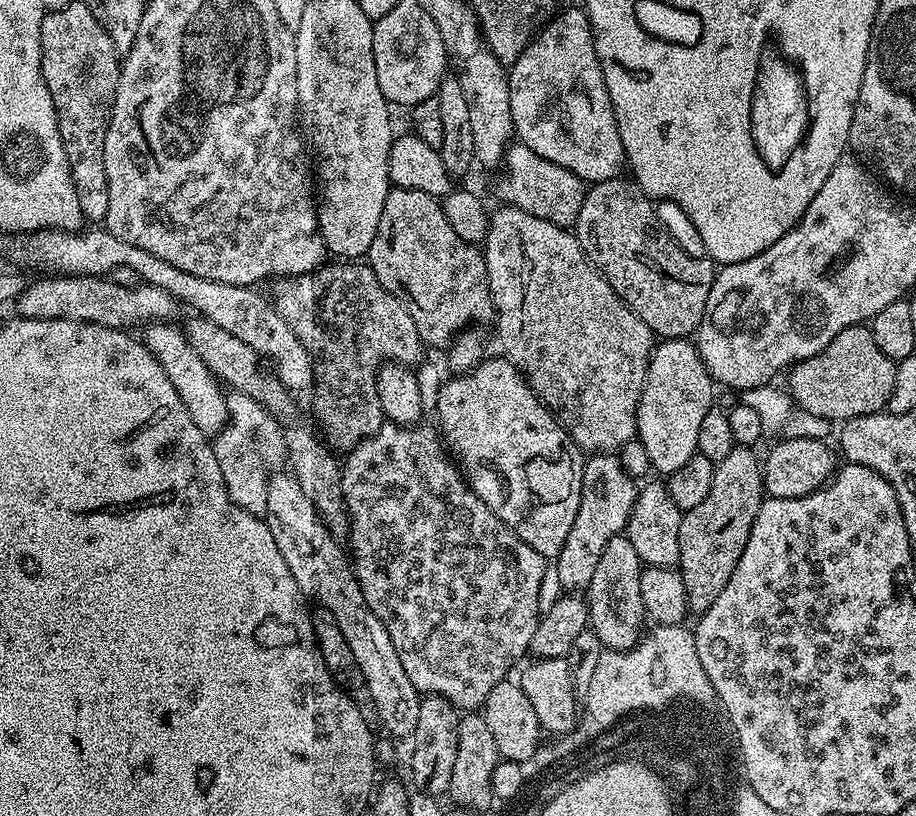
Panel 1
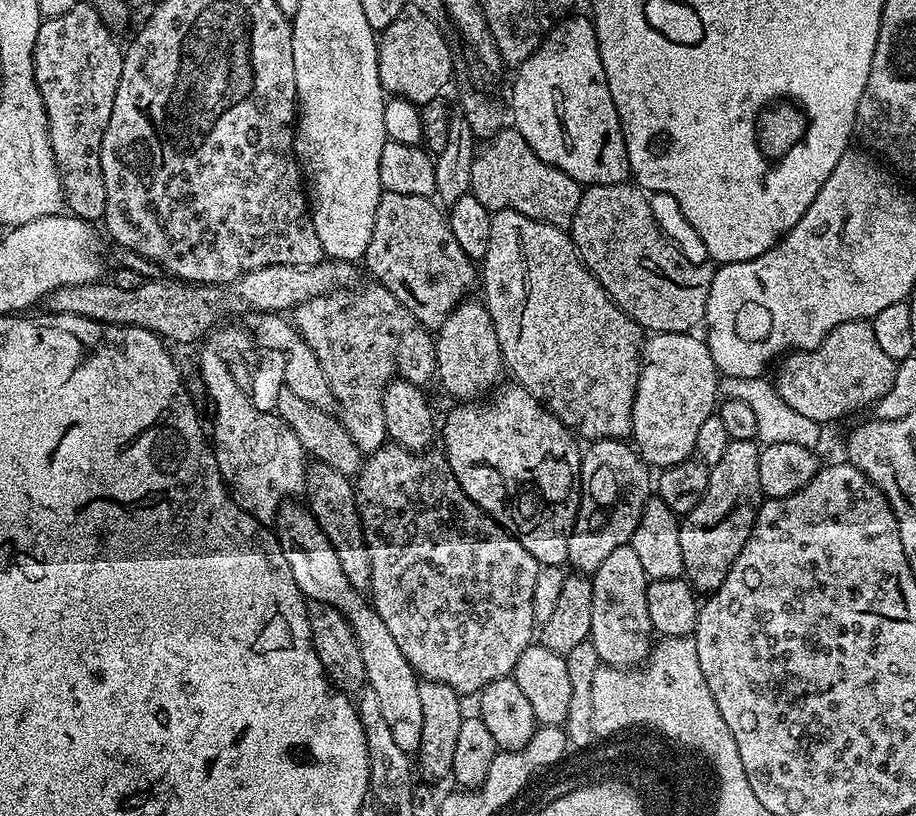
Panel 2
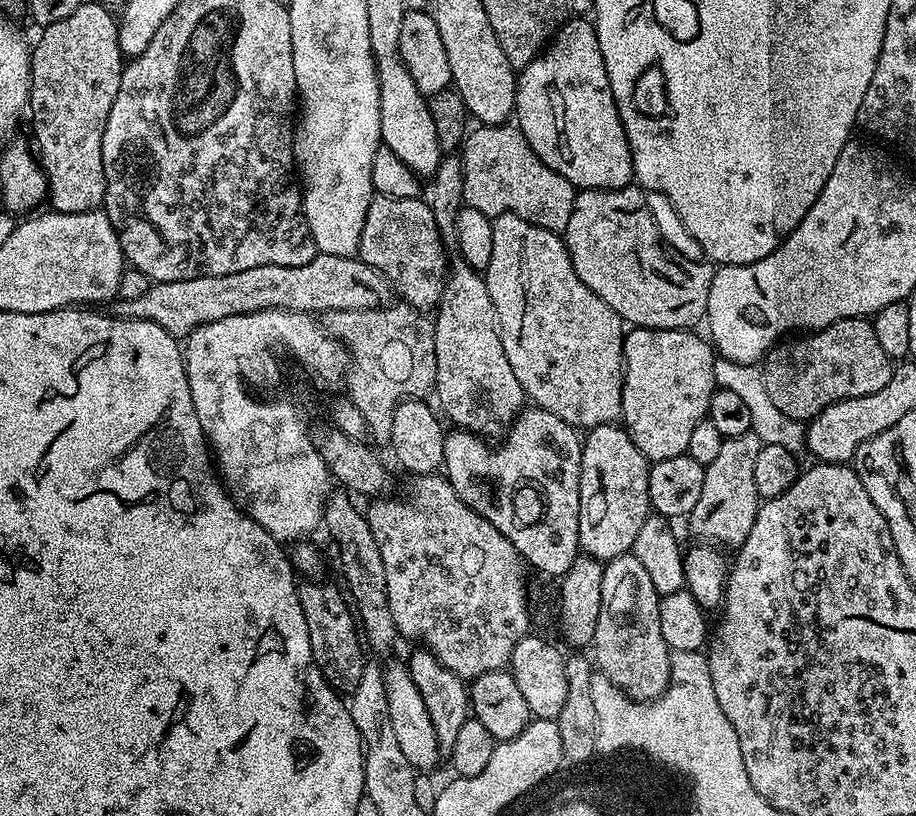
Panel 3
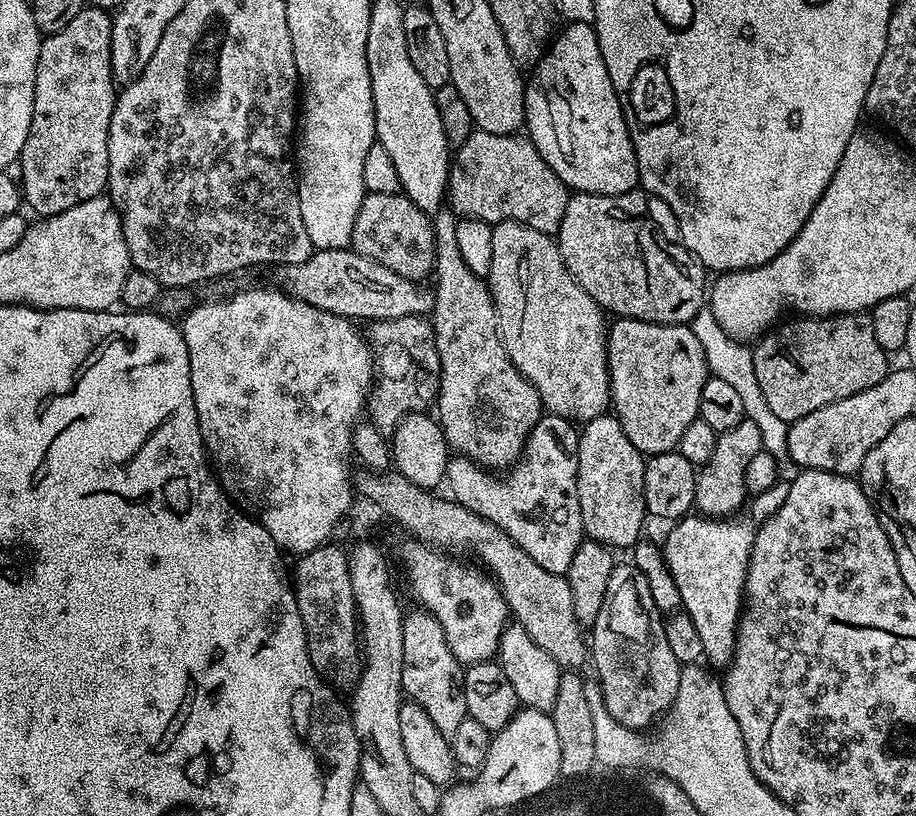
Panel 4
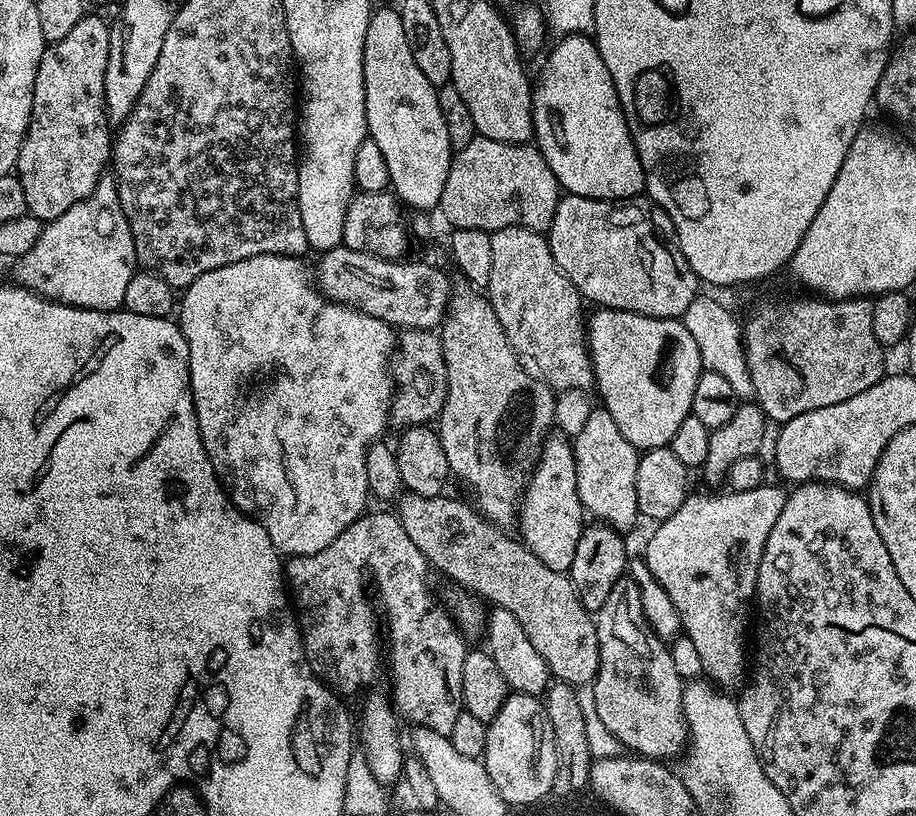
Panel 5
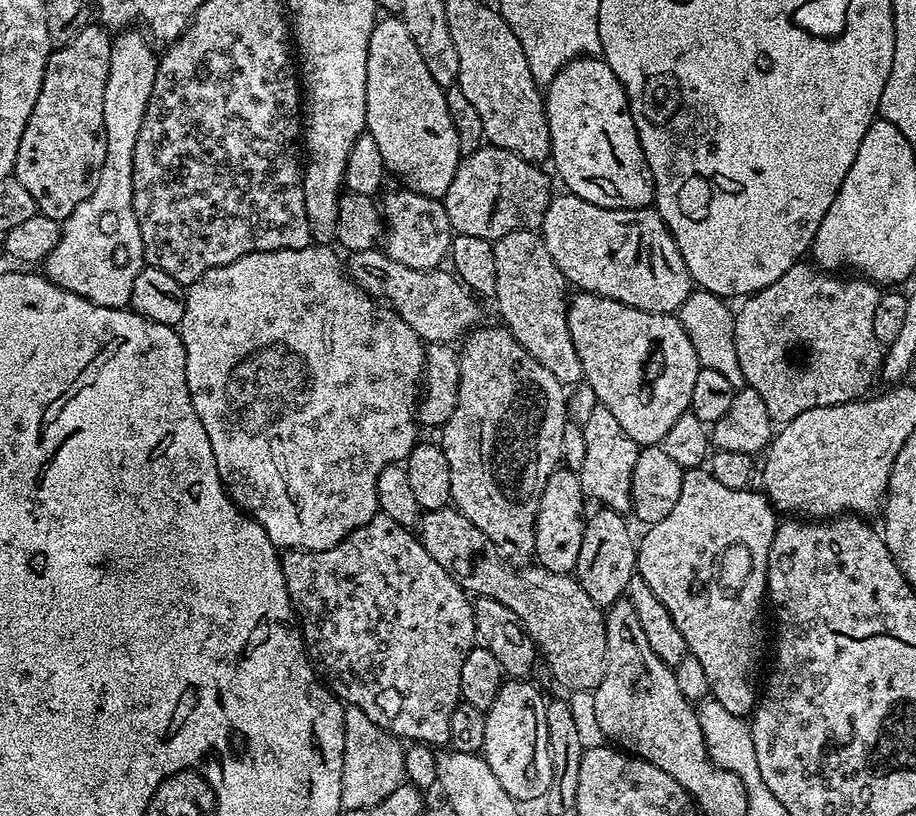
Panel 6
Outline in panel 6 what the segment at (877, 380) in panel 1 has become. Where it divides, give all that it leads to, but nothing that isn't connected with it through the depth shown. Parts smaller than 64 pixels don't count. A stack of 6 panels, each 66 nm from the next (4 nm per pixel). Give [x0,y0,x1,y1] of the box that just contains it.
[734,262,885,425]

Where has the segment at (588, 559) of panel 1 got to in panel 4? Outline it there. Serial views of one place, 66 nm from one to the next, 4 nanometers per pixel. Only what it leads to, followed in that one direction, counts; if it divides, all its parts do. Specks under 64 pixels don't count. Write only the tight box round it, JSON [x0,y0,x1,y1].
[575,414,646,550]

